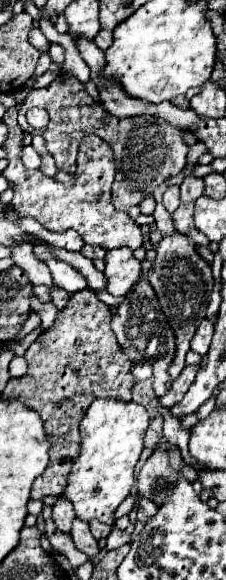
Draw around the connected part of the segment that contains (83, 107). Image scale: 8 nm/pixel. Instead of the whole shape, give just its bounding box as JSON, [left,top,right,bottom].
[19,72,189,212]

